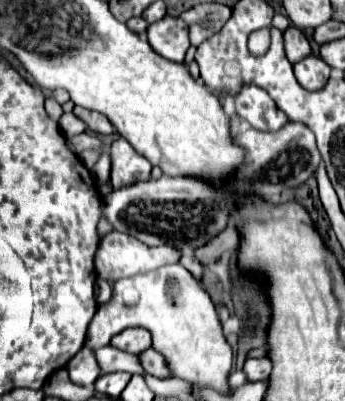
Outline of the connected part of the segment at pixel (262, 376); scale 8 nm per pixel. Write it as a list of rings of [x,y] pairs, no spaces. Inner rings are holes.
[[[247,358],[245,372],[251,382],[267,380],[271,376],[271,360],[269,358]]]

